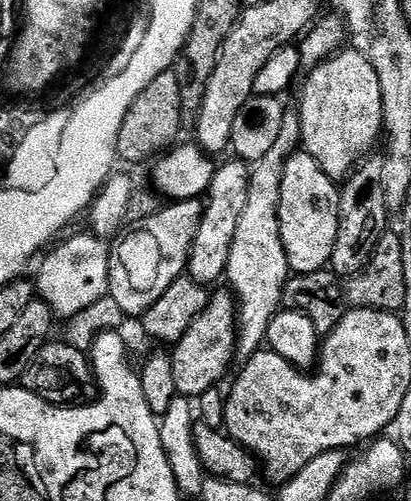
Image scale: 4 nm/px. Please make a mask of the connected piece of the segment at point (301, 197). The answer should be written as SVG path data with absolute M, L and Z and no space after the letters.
M302 149L287 159L281 177L281 201L279 202L279 224L281 225L281 245L285 245L285 257L296 275L313 274L324 270L333 257L333 247L337 242L340 188L336 180L327 176L325 169L313 161L308 151Z

